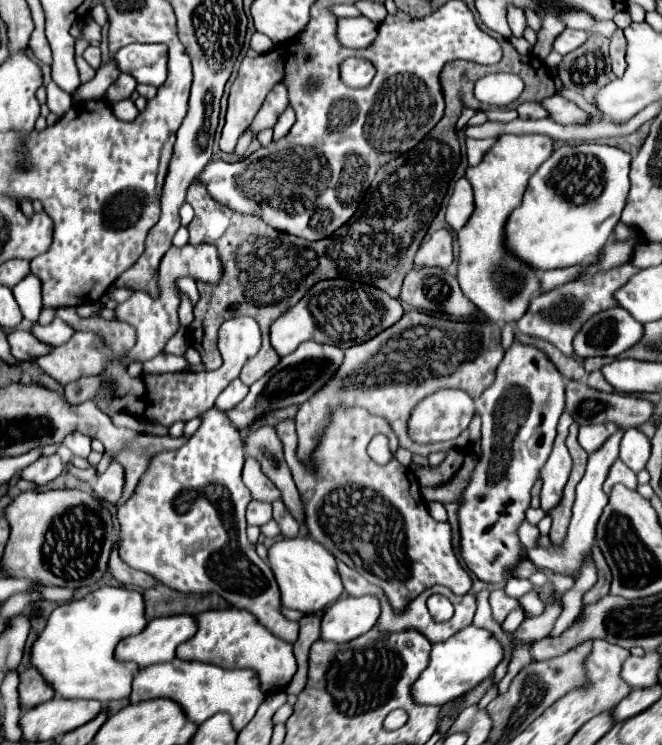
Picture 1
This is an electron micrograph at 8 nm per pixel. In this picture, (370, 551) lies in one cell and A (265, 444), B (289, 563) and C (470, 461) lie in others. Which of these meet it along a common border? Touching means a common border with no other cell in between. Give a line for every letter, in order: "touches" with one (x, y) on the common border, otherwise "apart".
A: touches (290, 473)
B: touches (321, 545)
C: touches (421, 495)

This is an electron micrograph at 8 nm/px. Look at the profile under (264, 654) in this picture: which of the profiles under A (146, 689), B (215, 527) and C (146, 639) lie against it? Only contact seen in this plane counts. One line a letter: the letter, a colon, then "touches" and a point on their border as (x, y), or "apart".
A: touches (227, 669)
B: touches (261, 623)
C: touches (189, 638)

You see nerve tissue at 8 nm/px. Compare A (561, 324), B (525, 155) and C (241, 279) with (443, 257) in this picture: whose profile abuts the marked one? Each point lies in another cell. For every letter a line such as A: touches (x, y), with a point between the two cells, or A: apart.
A: apart
B: touches (455, 244)
C: touches (416, 253)

